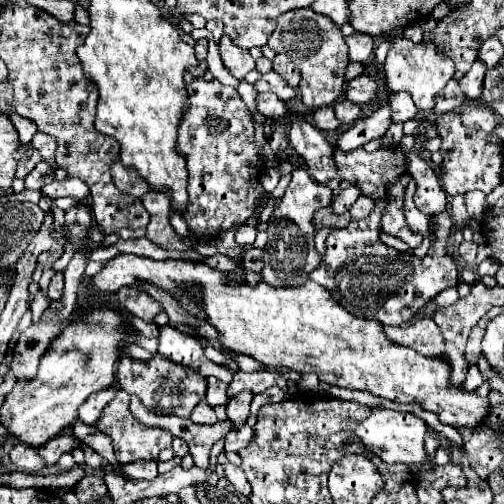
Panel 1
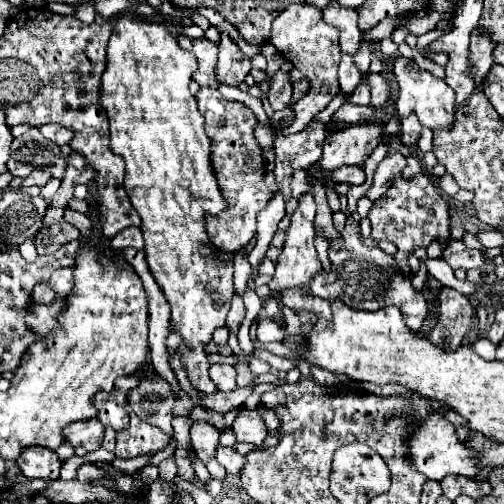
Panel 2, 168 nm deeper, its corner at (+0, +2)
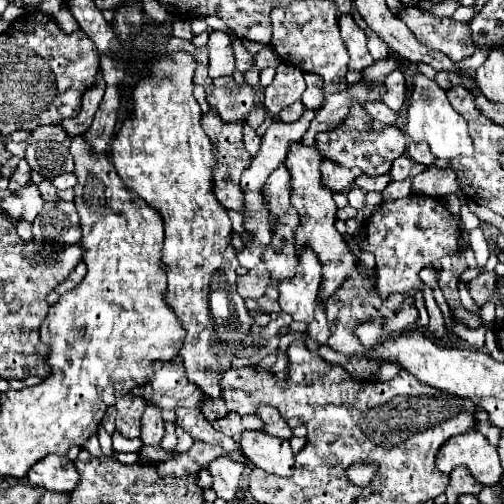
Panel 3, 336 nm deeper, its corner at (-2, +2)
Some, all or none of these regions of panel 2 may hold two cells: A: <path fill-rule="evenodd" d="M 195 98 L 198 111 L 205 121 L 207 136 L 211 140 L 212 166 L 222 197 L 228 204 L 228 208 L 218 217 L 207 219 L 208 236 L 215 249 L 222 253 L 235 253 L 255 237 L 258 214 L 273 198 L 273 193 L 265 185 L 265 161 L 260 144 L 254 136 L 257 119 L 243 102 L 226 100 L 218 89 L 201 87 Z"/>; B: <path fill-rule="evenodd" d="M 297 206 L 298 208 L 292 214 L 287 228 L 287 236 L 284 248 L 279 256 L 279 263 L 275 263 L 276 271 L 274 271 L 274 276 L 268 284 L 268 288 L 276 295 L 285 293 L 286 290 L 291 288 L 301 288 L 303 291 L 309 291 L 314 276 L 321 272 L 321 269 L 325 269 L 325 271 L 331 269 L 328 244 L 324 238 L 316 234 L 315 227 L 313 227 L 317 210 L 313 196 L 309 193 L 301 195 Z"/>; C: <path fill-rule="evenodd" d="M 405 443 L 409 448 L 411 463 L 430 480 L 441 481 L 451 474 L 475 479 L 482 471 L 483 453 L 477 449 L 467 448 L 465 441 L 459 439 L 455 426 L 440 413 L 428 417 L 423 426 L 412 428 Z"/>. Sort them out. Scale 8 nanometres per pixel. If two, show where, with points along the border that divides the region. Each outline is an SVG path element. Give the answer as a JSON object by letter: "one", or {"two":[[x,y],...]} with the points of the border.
{"A":"one","B":{"two":[[316,234],[314,236],[314,245],[322,268]]},"C":"one"}

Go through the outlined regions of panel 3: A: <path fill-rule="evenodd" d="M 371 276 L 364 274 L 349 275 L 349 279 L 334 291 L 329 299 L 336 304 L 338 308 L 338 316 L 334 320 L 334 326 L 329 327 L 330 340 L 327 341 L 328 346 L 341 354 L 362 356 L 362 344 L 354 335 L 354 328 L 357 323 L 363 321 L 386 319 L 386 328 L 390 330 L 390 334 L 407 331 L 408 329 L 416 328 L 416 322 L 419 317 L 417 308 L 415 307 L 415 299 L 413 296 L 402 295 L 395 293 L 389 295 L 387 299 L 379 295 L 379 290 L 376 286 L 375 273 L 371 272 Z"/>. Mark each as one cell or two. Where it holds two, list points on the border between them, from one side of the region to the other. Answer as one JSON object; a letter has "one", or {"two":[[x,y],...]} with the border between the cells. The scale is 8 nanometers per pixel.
{"A":"one"}

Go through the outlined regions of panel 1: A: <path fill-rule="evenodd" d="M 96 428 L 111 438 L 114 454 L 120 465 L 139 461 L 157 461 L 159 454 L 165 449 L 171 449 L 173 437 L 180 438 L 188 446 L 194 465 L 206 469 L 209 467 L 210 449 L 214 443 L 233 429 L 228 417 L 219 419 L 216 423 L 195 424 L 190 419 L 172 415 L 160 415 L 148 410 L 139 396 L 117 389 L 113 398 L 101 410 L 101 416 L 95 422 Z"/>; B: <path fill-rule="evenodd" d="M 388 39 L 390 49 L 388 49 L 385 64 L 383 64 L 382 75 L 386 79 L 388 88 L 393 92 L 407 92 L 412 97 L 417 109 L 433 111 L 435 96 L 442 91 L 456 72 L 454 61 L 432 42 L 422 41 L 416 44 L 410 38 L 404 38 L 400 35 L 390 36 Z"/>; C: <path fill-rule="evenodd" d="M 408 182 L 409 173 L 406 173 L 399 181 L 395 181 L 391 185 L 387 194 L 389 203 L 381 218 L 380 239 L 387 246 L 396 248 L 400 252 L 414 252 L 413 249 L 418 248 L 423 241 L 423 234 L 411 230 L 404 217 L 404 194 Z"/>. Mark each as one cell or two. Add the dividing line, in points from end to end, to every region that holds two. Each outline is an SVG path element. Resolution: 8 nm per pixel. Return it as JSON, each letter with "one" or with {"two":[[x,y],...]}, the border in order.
{"A":{"two":[[131,395],[128,403],[128,412],[141,424],[165,429],[172,437]]},"B":"one","C":{"two":[[382,231],[398,237],[412,249]]}}

